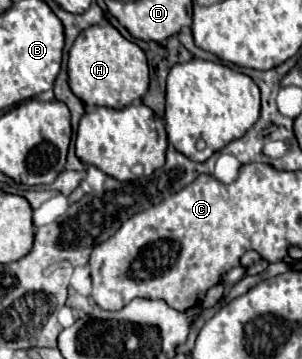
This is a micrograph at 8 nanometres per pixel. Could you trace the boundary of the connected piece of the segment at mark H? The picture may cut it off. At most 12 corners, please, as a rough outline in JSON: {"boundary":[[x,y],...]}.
{"boundary":[[112,25],[84,29],[68,83],[122,109],[148,91],[144,51]]}

